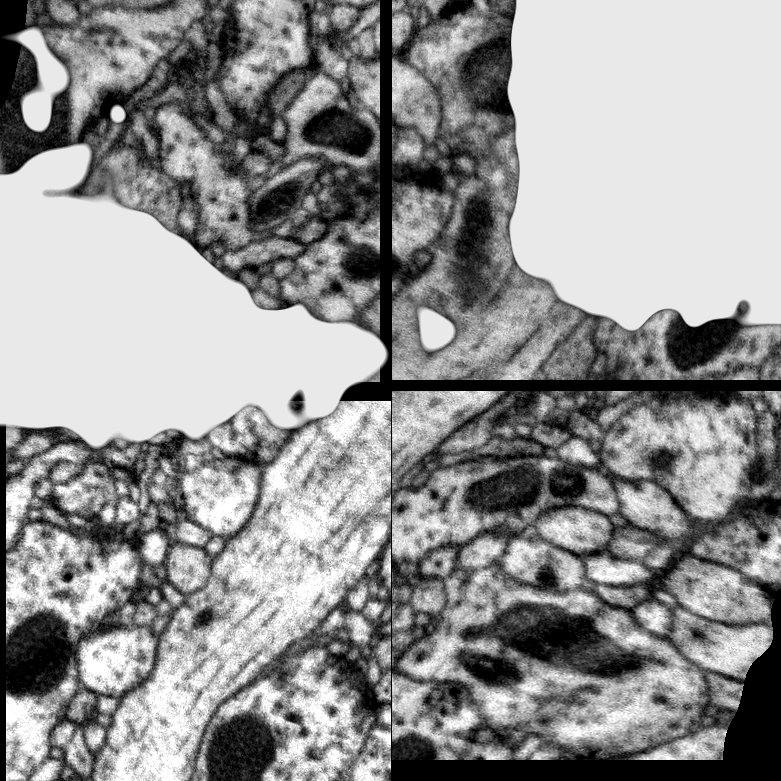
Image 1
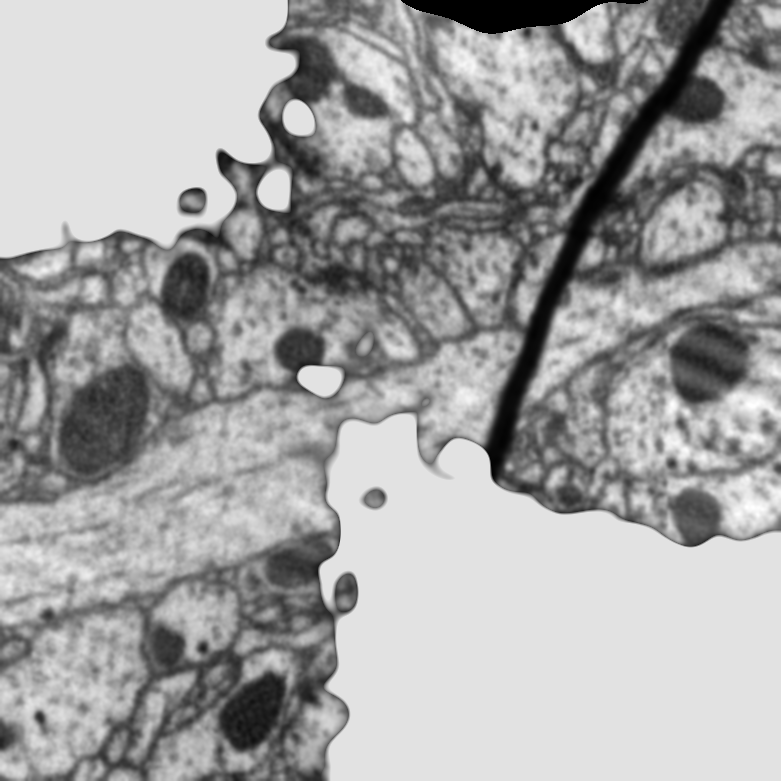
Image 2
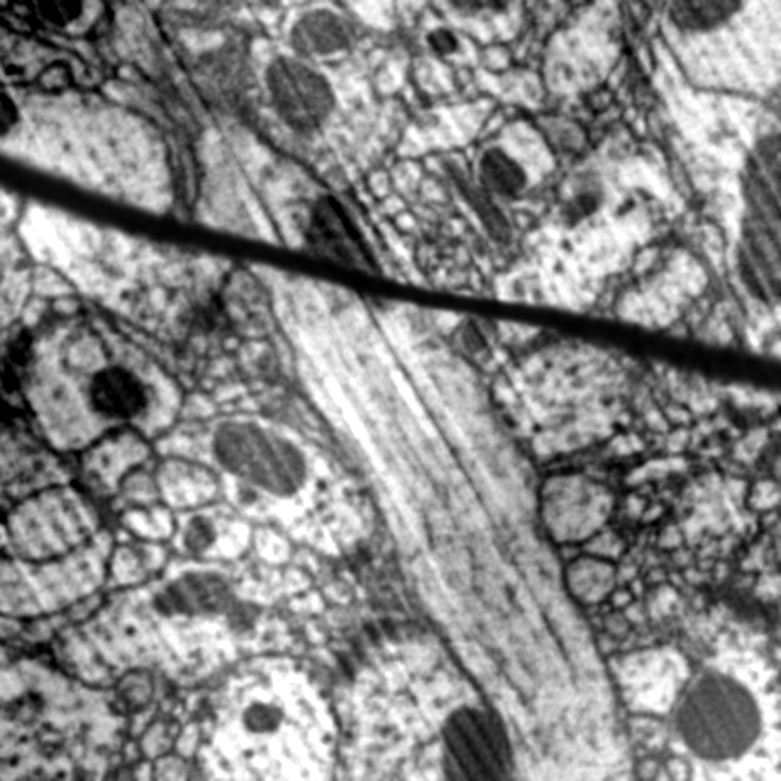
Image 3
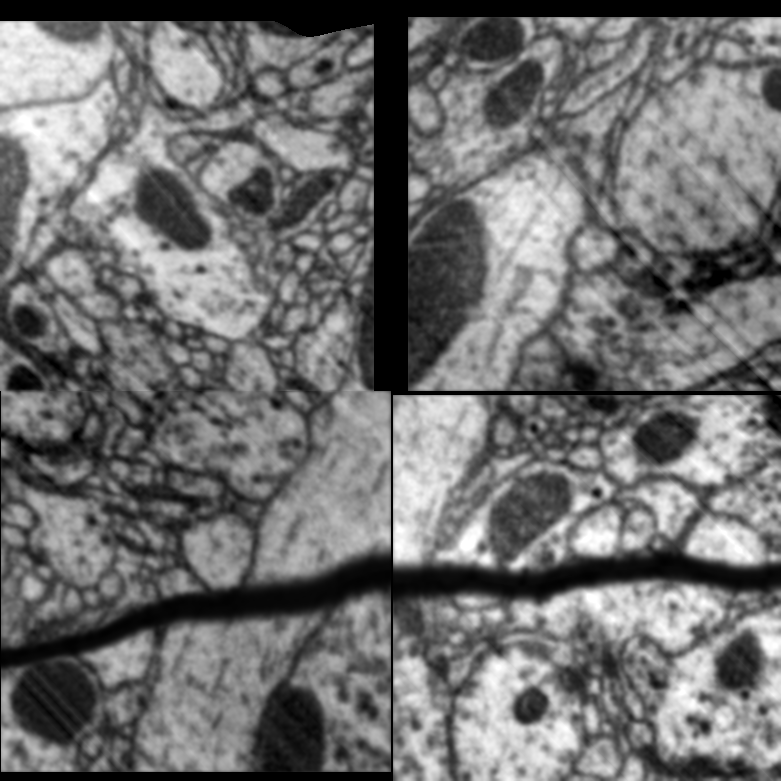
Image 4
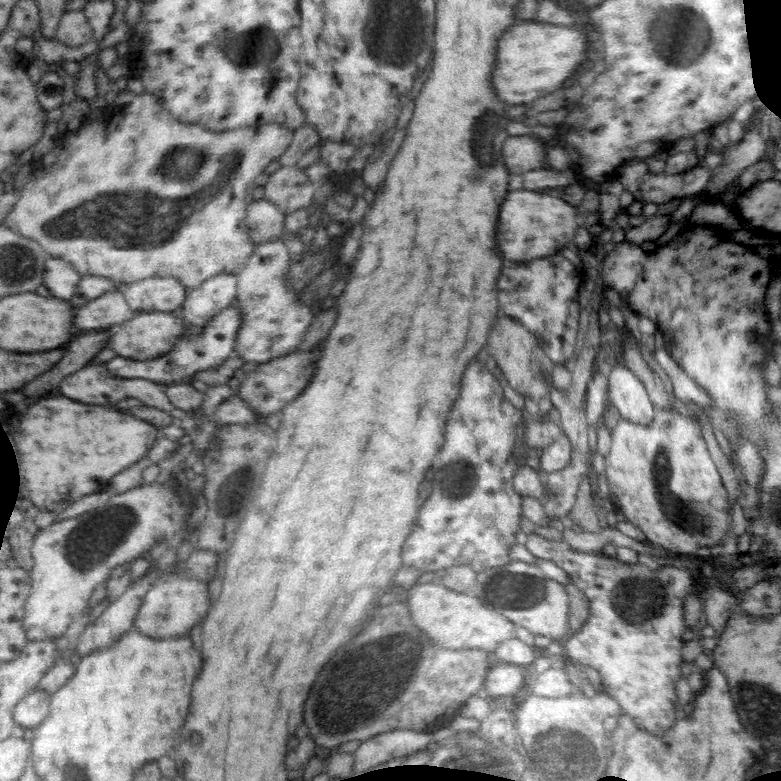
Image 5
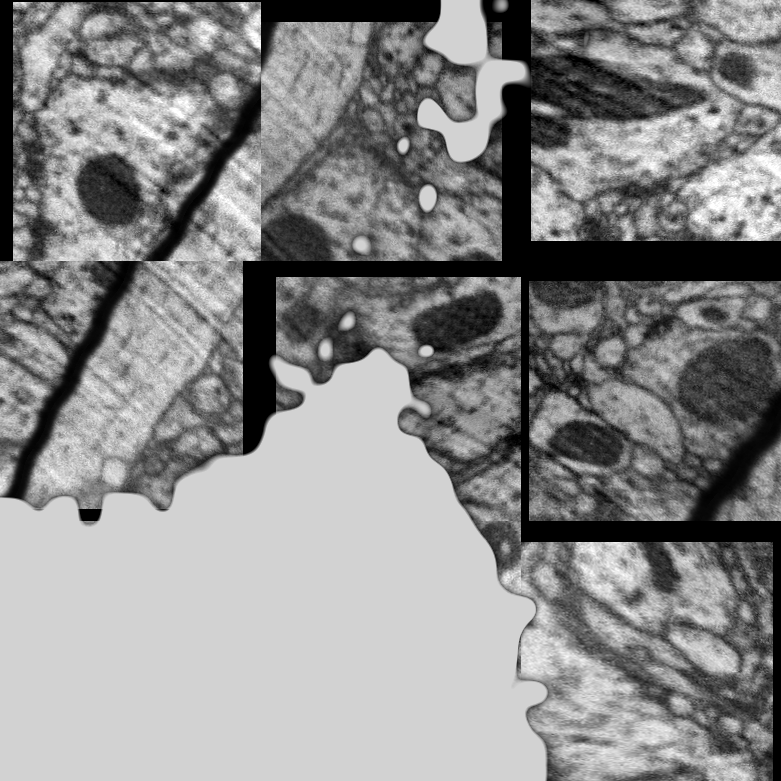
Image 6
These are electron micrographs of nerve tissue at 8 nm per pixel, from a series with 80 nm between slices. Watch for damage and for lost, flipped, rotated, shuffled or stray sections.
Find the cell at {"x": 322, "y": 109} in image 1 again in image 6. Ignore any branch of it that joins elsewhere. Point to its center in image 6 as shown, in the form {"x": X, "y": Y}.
{"x": 582, "y": 441}

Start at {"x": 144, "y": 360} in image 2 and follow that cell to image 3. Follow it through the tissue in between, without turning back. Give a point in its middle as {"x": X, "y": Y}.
{"x": 437, "y": 129}

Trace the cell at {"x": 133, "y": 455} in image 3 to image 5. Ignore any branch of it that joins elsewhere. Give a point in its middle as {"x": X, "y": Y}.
{"x": 94, "y": 385}

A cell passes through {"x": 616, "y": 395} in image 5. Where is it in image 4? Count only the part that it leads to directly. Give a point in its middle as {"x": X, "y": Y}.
{"x": 82, "y": 332}

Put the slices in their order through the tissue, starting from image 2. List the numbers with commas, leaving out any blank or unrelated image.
2, 5, 6, 1, 3, 4

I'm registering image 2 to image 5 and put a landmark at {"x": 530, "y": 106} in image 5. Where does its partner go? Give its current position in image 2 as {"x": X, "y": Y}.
{"x": 640, "y": 224}

